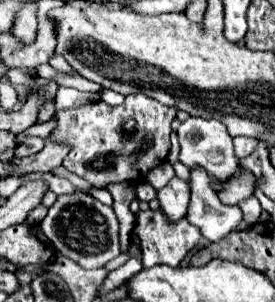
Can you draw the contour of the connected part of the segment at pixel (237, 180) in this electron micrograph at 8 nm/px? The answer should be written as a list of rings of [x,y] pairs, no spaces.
[[[240,166],[240,170],[228,178],[228,182],[220,182],[222,190],[218,190],[218,198],[224,204],[238,204],[250,196],[254,196],[256,190],[256,178],[252,178],[252,174],[248,174],[248,170],[244,170]]]

